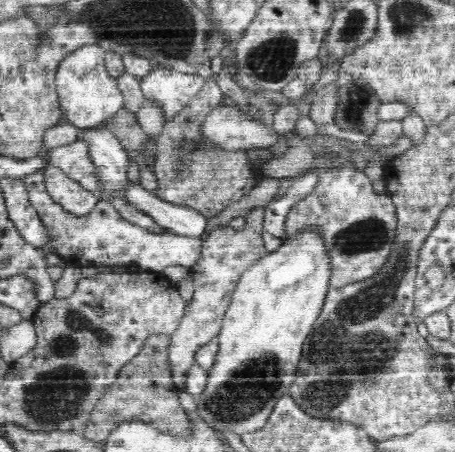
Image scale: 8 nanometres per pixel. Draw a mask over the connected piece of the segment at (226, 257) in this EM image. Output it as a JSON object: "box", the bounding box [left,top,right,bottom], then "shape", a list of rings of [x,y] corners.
{"box":[168,206,269,391],"shape":[[[257,206],[245,214],[245,225],[242,230],[236,230],[228,225],[216,227],[202,242],[201,256],[190,269],[190,275],[193,278],[194,293],[192,300],[186,303],[180,326],[169,336],[170,344],[168,347],[168,360],[170,361],[170,375],[172,381],[179,391],[184,391],[186,382],[186,372],[196,365],[195,354],[200,346],[208,344],[212,339],[216,339],[220,329],[222,329],[223,319],[227,308],[231,303],[231,296],[236,288],[240,276],[244,270],[256,263],[263,256],[269,254],[264,241],[262,241],[262,232],[264,232],[263,220],[265,208]]]}

